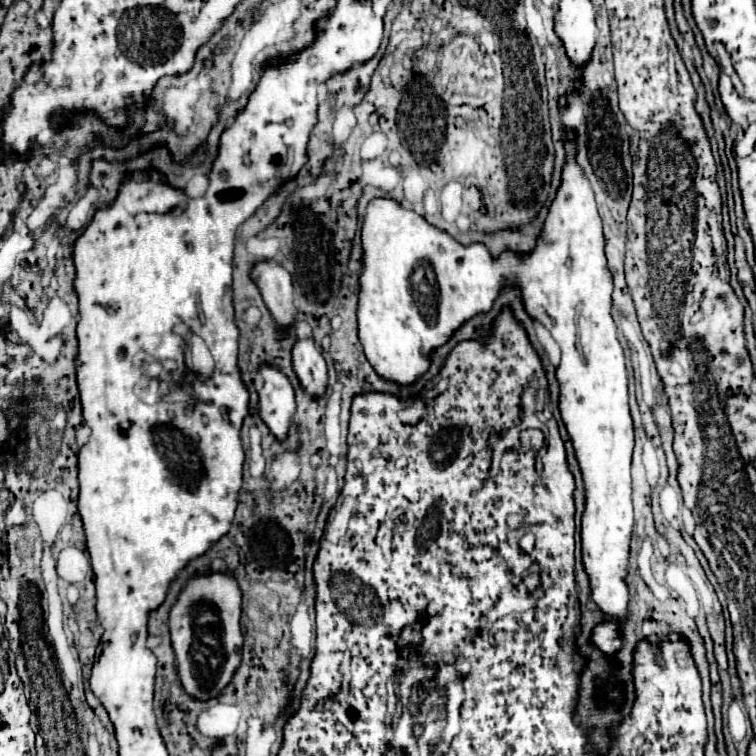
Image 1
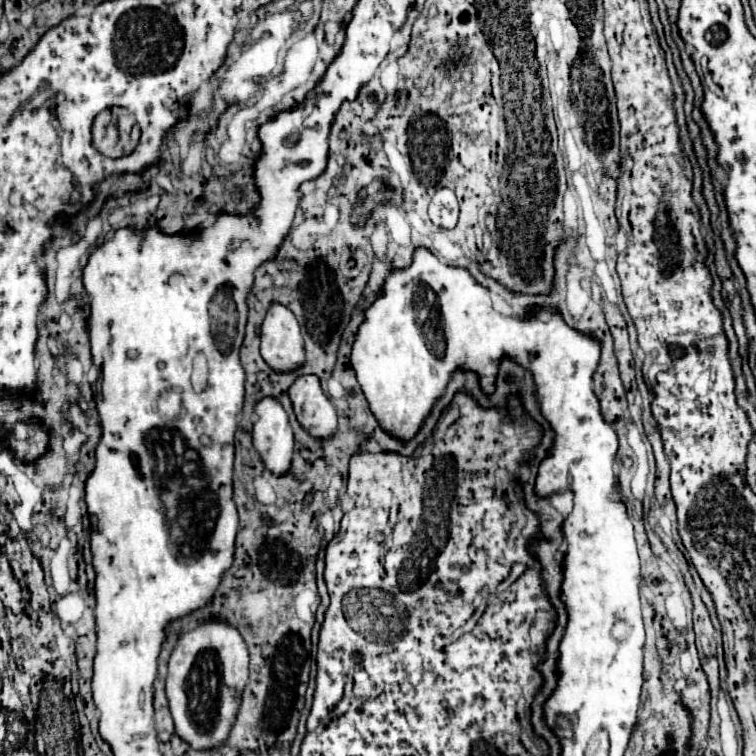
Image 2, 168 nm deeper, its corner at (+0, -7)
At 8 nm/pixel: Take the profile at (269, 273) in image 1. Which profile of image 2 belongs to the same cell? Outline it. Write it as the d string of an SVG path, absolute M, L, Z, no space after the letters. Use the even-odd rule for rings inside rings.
M281 304L269 308L261 326L261 358L275 372L293 372L305 364L297 318Z

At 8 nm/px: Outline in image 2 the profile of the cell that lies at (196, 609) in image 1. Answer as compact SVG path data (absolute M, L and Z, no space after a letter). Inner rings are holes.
M213 620L179 638L167 674L167 700L177 736L193 750L211 750L227 742L243 688L249 680L249 654L237 628Z

